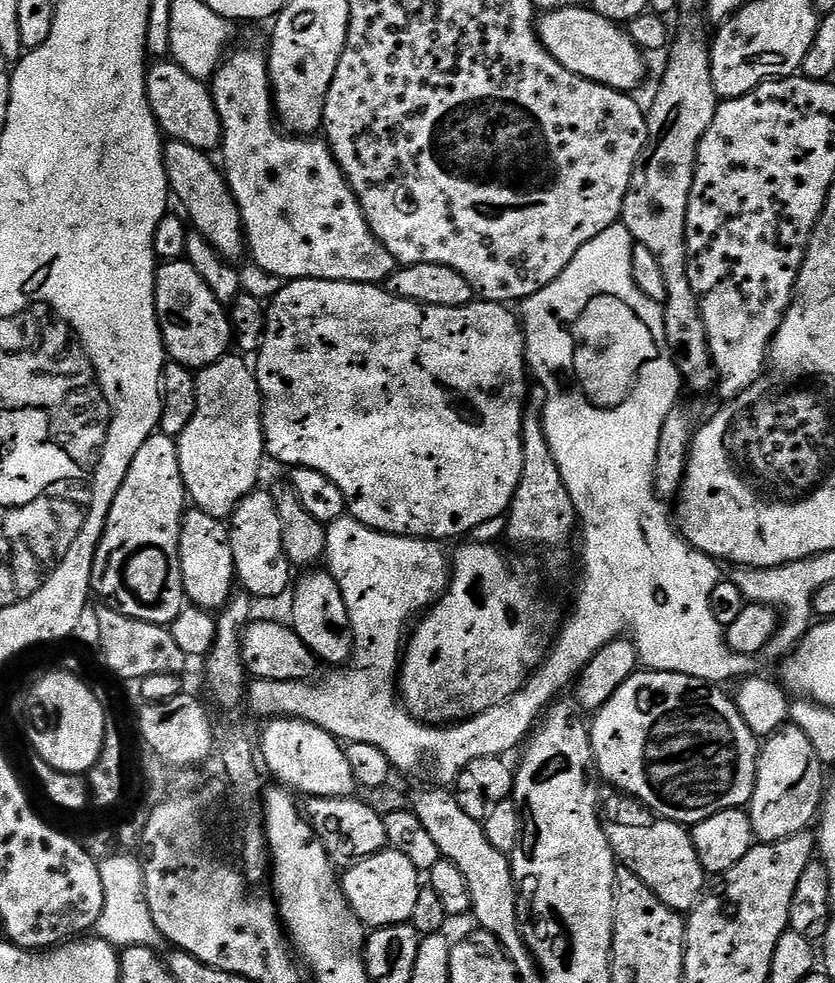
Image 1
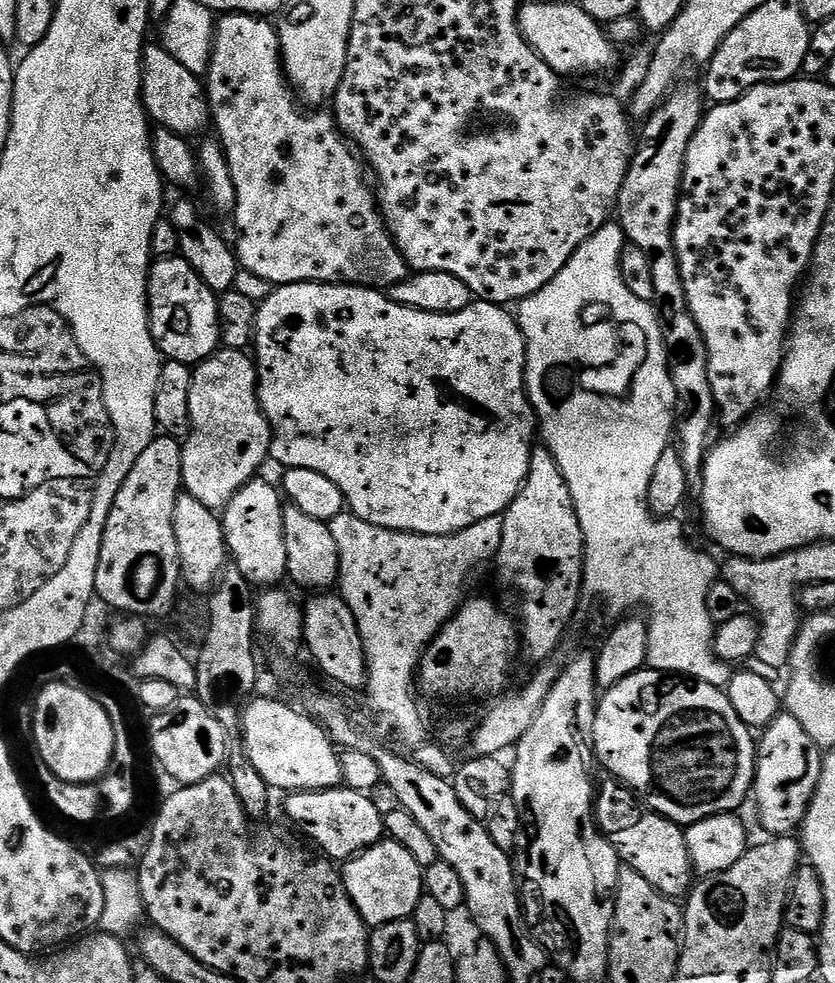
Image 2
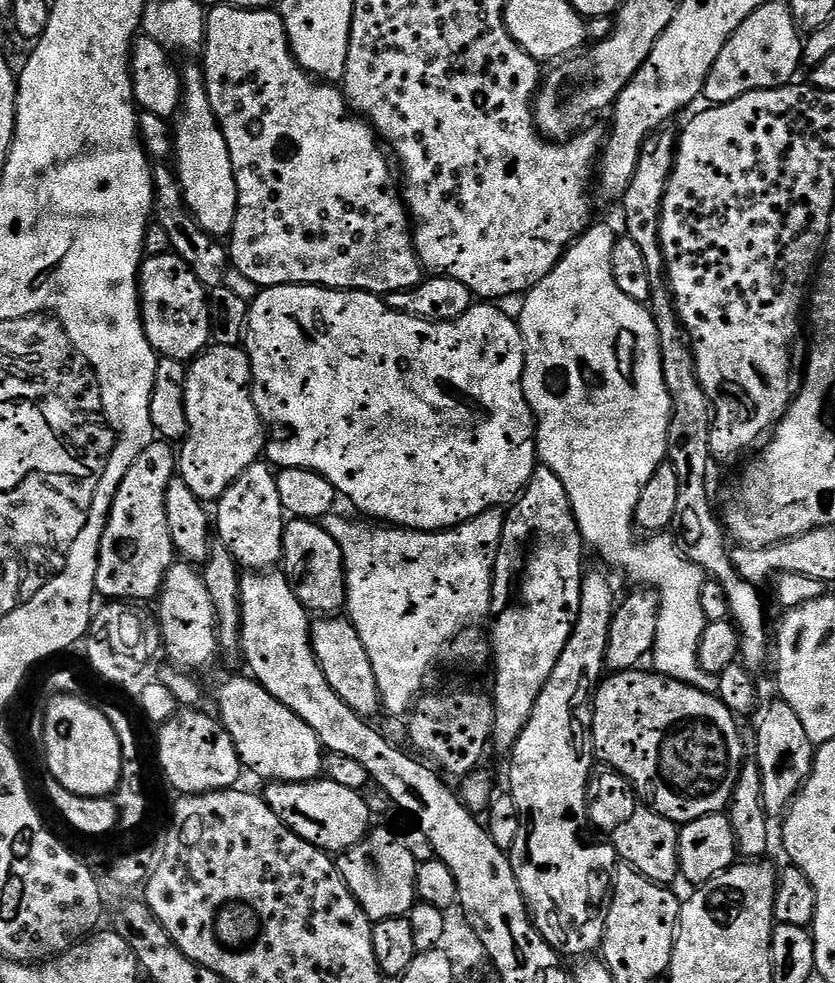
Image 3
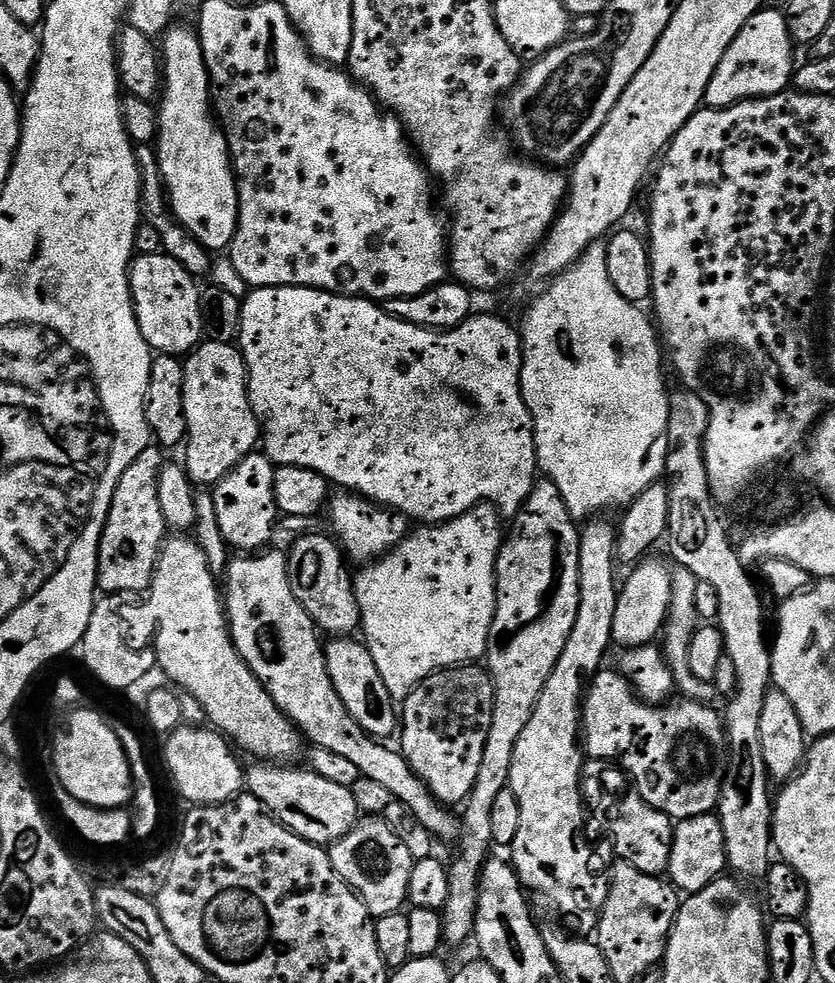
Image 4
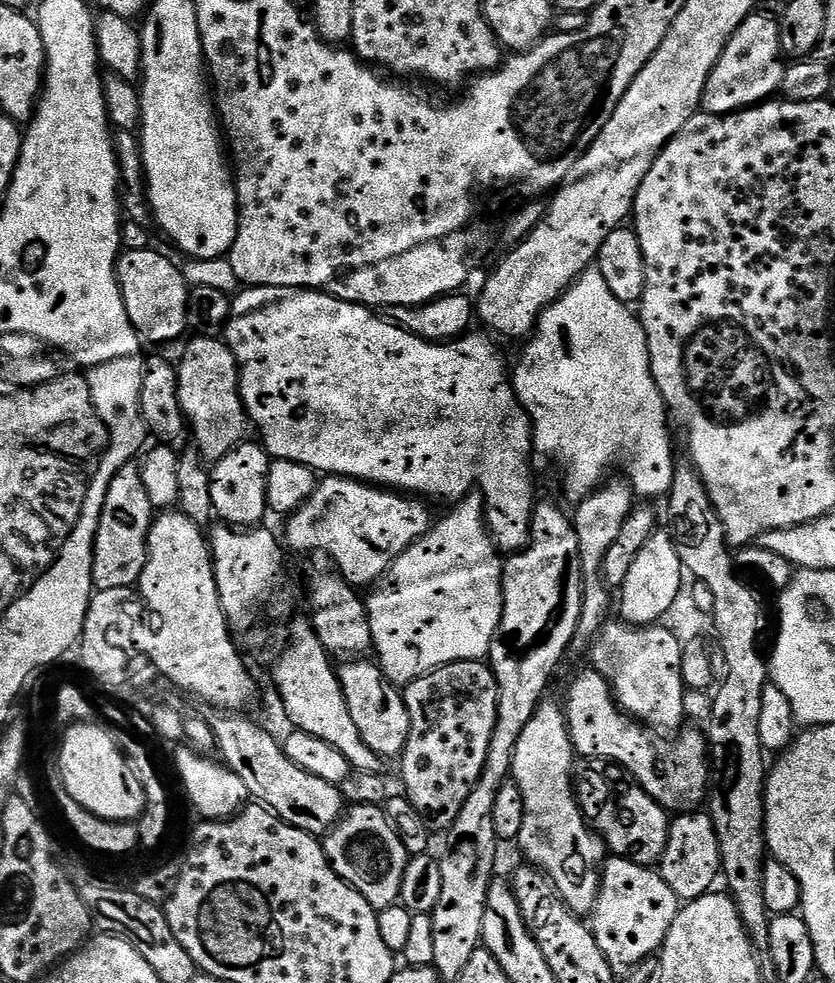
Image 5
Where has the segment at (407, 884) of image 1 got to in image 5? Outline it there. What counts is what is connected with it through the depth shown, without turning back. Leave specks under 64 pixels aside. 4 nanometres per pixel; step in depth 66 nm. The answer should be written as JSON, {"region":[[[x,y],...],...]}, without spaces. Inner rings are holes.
{"region":[[[361,804],[349,807],[336,823],[336,827],[323,837],[322,843],[324,853],[335,872],[347,884],[354,886],[361,900],[366,901],[373,910],[393,907],[399,901],[402,874],[410,857],[383,807]]]}

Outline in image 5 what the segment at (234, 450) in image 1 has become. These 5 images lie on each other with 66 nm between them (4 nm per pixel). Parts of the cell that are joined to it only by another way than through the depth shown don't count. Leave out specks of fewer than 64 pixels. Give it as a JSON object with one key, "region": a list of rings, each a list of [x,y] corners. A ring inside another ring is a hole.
{"region":[[[211,336],[192,338],[184,352],[184,361],[179,361],[178,371],[180,405],[190,425],[190,432],[196,435],[195,451],[199,452],[204,462],[221,460],[226,454],[230,454],[230,450],[245,443],[244,431],[250,428],[248,413],[244,410],[244,399],[240,397],[240,365],[236,363],[236,355],[229,350],[223,339]]]}

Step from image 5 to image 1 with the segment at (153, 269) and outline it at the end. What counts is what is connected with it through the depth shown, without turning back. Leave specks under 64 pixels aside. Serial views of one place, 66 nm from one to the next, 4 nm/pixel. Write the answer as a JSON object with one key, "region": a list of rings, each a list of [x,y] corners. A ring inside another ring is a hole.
{"region":[[[187,259],[169,260],[156,269],[156,317],[169,361],[199,370],[229,355],[233,347],[232,327],[225,305],[210,294],[210,286],[198,278],[198,270]]]}

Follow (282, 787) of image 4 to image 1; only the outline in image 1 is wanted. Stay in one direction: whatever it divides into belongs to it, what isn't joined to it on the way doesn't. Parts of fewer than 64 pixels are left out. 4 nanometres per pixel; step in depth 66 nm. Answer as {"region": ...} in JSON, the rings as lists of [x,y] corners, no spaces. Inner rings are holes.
{"region":[[[343,796],[342,798],[308,798],[303,802],[305,803],[302,804],[304,819],[316,831],[317,838],[328,851],[328,856],[337,869],[347,870],[388,847],[384,817],[379,816],[363,799]]]}

